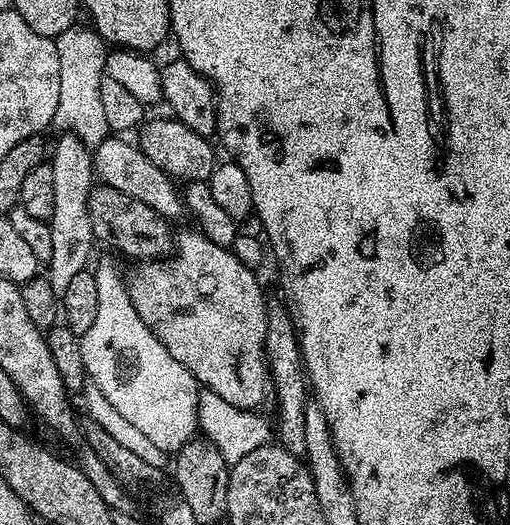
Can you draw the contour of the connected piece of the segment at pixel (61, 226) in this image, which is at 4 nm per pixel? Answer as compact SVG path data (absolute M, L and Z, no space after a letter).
M64 133L60 138L63 139L56 144L55 151L49 154L49 164L53 168L53 216L49 223L53 256L45 264L45 277L53 284L53 292L61 296L77 272L88 269L91 245L96 245L97 239L89 220L89 196L96 181L92 151L74 134Z

